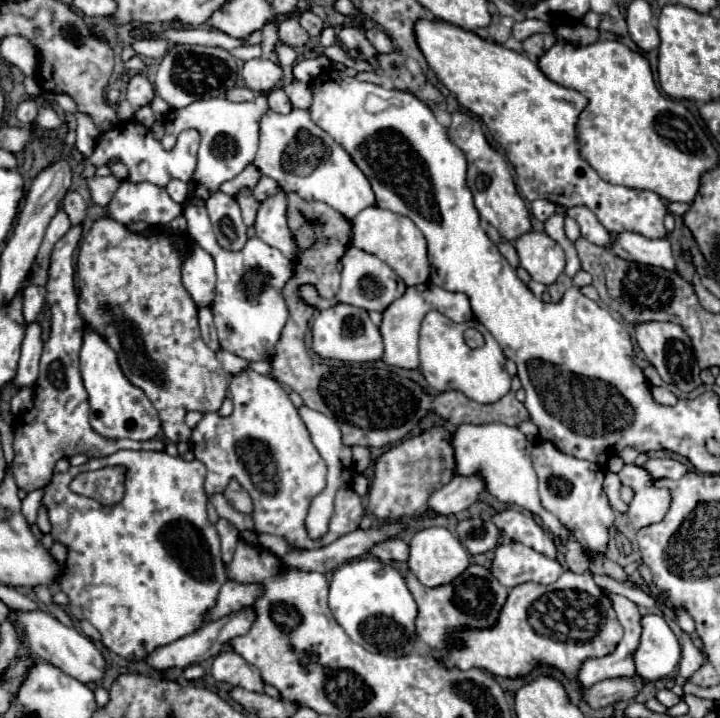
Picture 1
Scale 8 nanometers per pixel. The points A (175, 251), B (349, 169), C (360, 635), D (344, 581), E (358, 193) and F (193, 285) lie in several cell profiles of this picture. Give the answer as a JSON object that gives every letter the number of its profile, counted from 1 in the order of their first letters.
{"A":1,"B":2,"C":3,"D":3,"E":2,"F":4}

